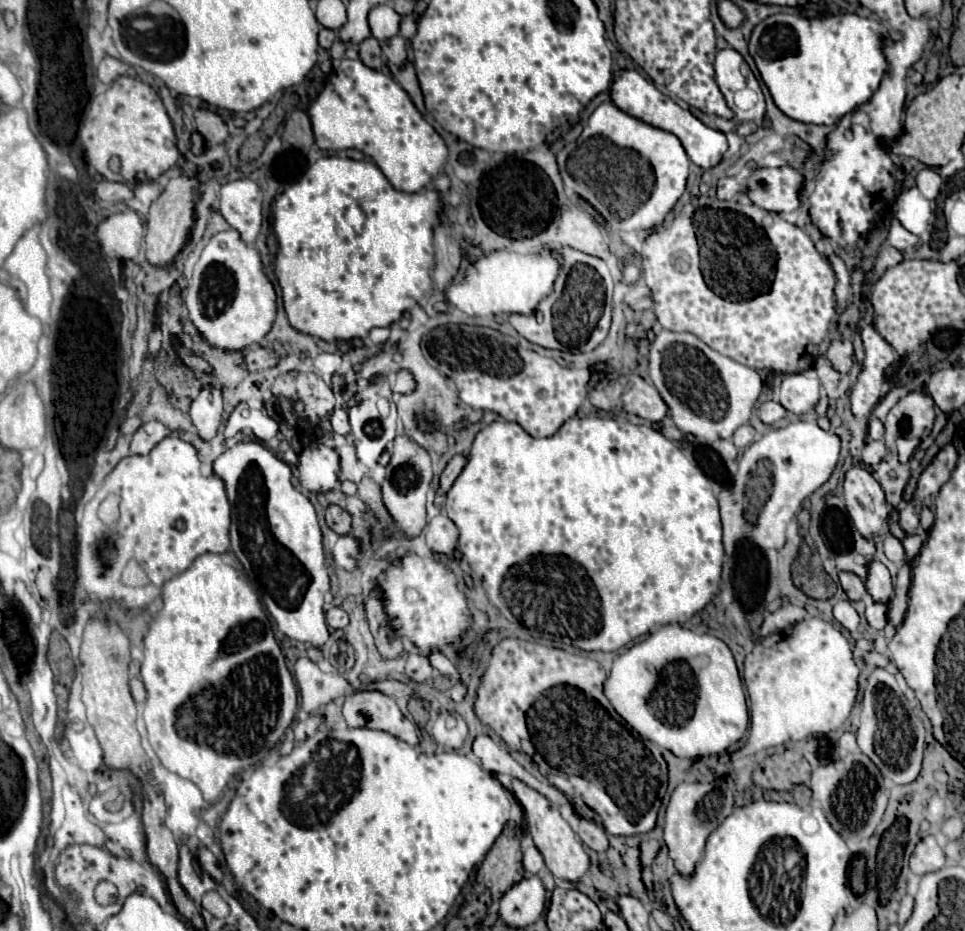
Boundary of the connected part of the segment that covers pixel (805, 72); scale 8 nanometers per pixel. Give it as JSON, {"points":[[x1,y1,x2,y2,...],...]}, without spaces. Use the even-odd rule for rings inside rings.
{"points":[[773,14,753,28,749,40,749,54,753,56,759,74,769,88,775,106,797,122,833,126,839,118,865,104,879,88,887,70,885,44,889,42,887,28,873,20,857,14,837,14,823,18,801,18,793,14]]}

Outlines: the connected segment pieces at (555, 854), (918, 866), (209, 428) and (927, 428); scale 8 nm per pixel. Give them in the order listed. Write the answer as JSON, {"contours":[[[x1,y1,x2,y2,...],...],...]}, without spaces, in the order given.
{"contours":[[[521,780,511,782,511,792,515,794,517,802,523,806,525,812,525,820,527,820,527,832,531,834,537,850,543,854,545,866,553,872,553,876,561,878,561,880,569,880,569,882,577,882,587,870,589,870,589,856,585,852,585,848,581,846,581,842,577,842,571,826,561,818,559,808,553,806,543,794,539,794,537,790,529,788,527,784,523,784]],[[925,836,913,850,913,856,909,860,911,872,917,876,937,872,945,866,945,854,943,848,937,844,933,836]],[[205,386,199,398,191,404,191,422,199,432,199,438,213,440,221,426,223,414,223,392,215,386]],[[909,392,895,404,895,410,901,410,901,416,915,416,917,428,921,432,931,432,935,422,935,402,925,392]]]}

